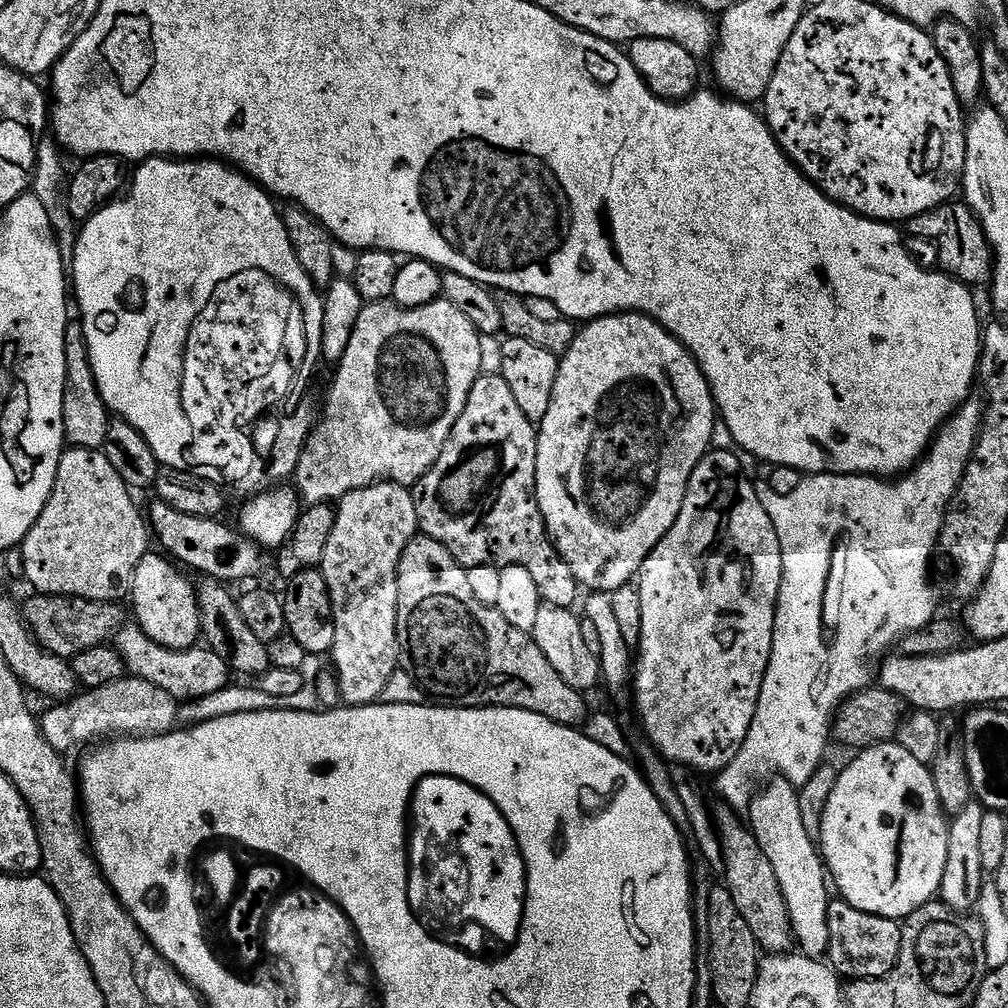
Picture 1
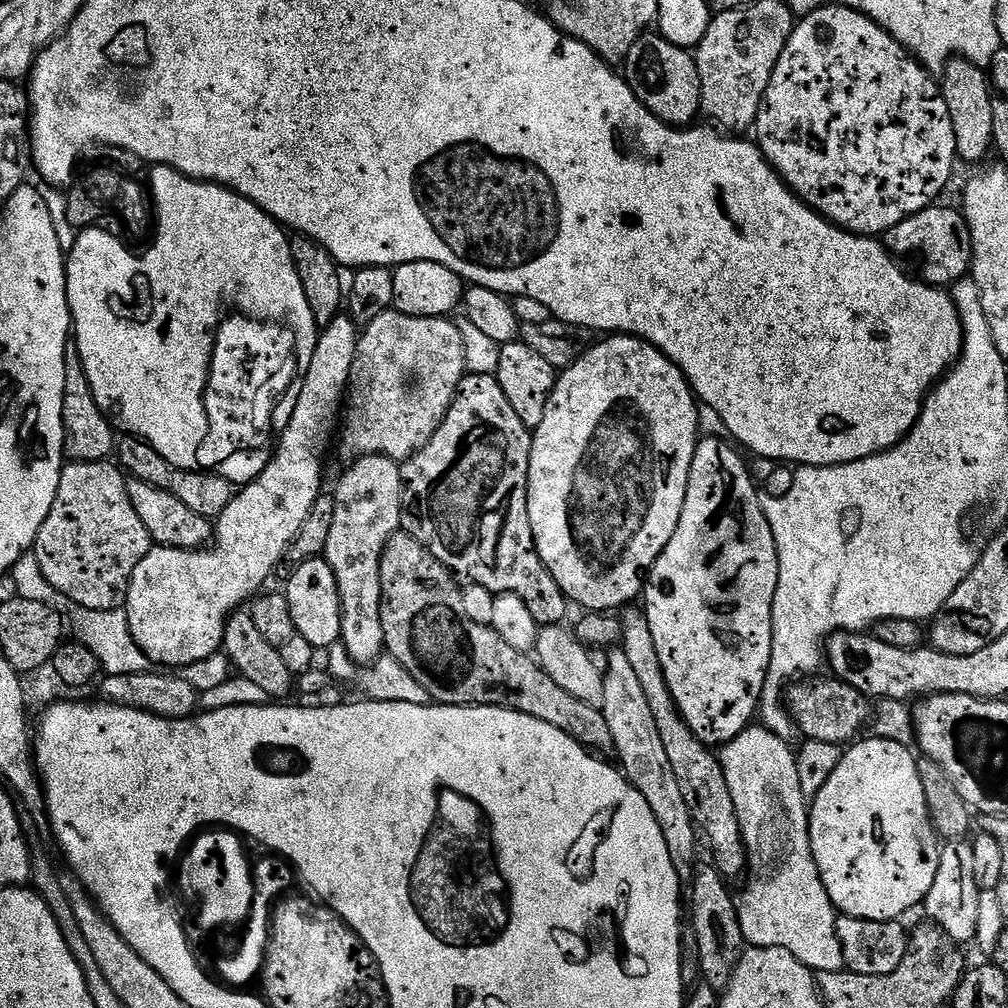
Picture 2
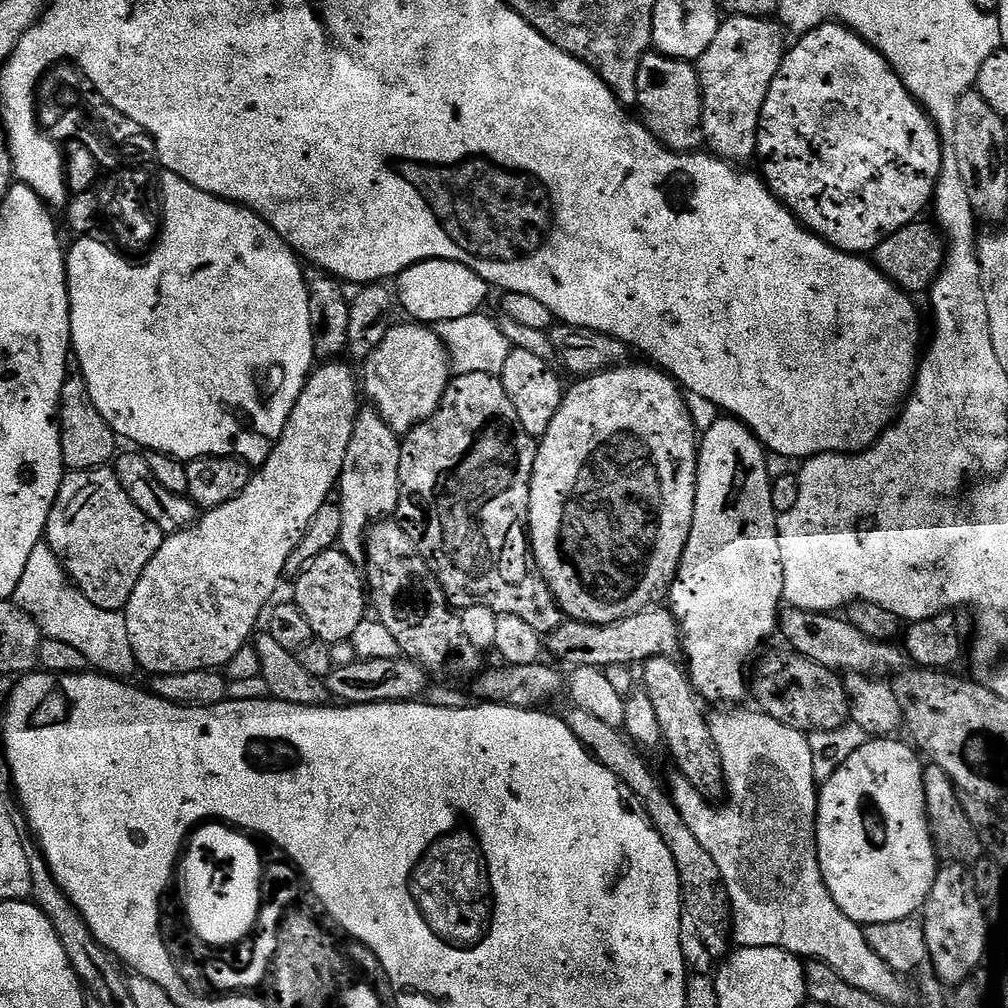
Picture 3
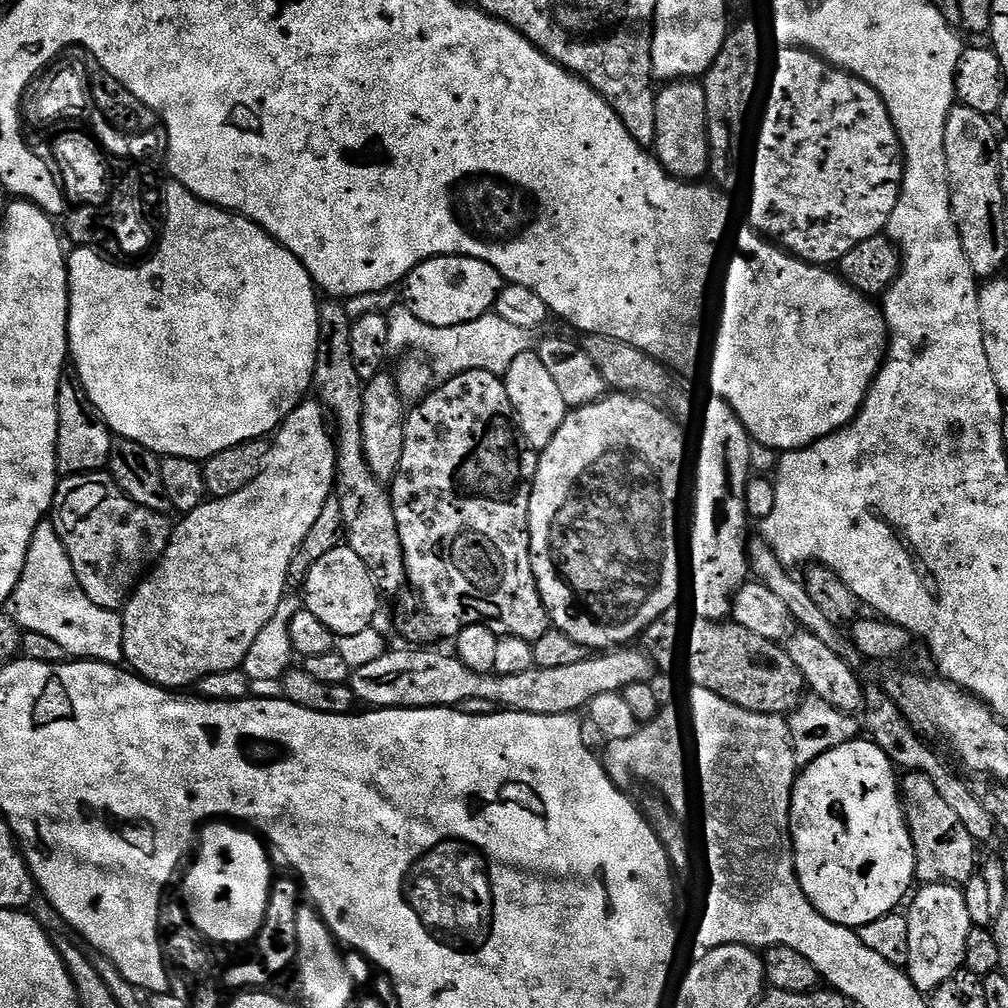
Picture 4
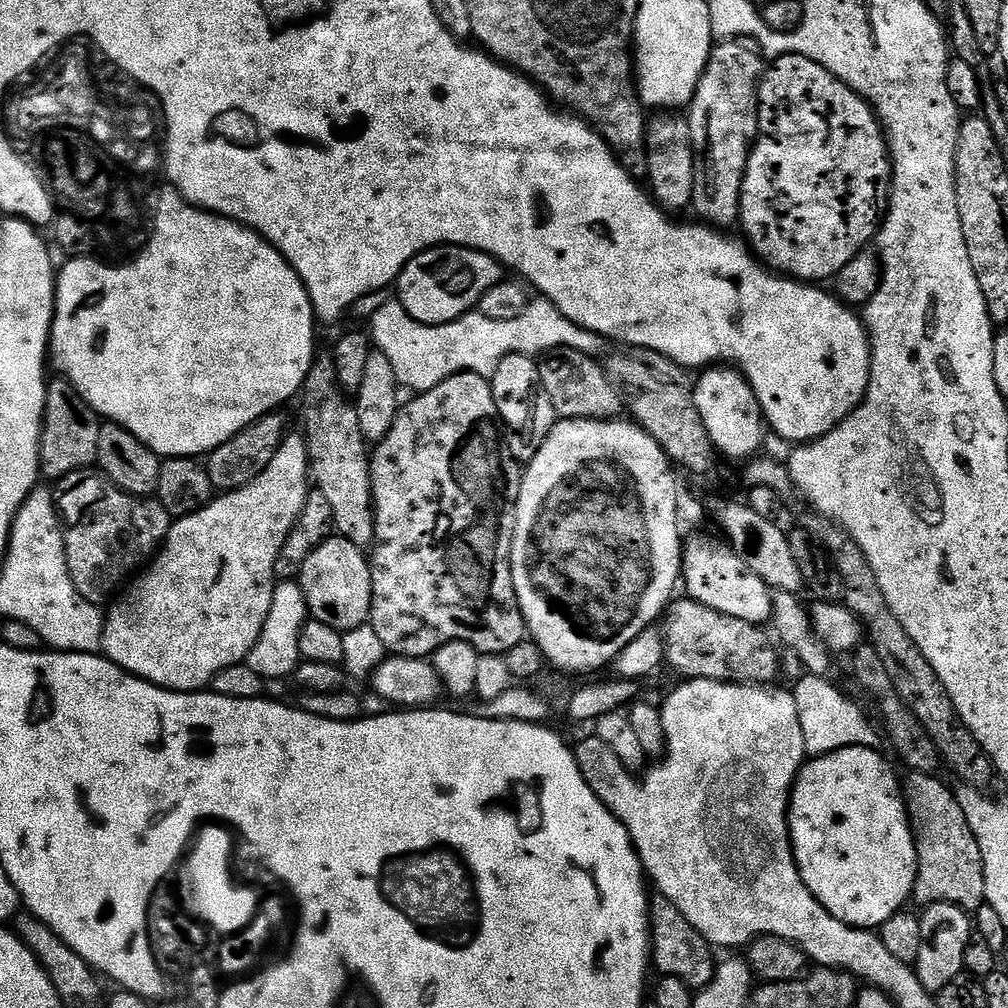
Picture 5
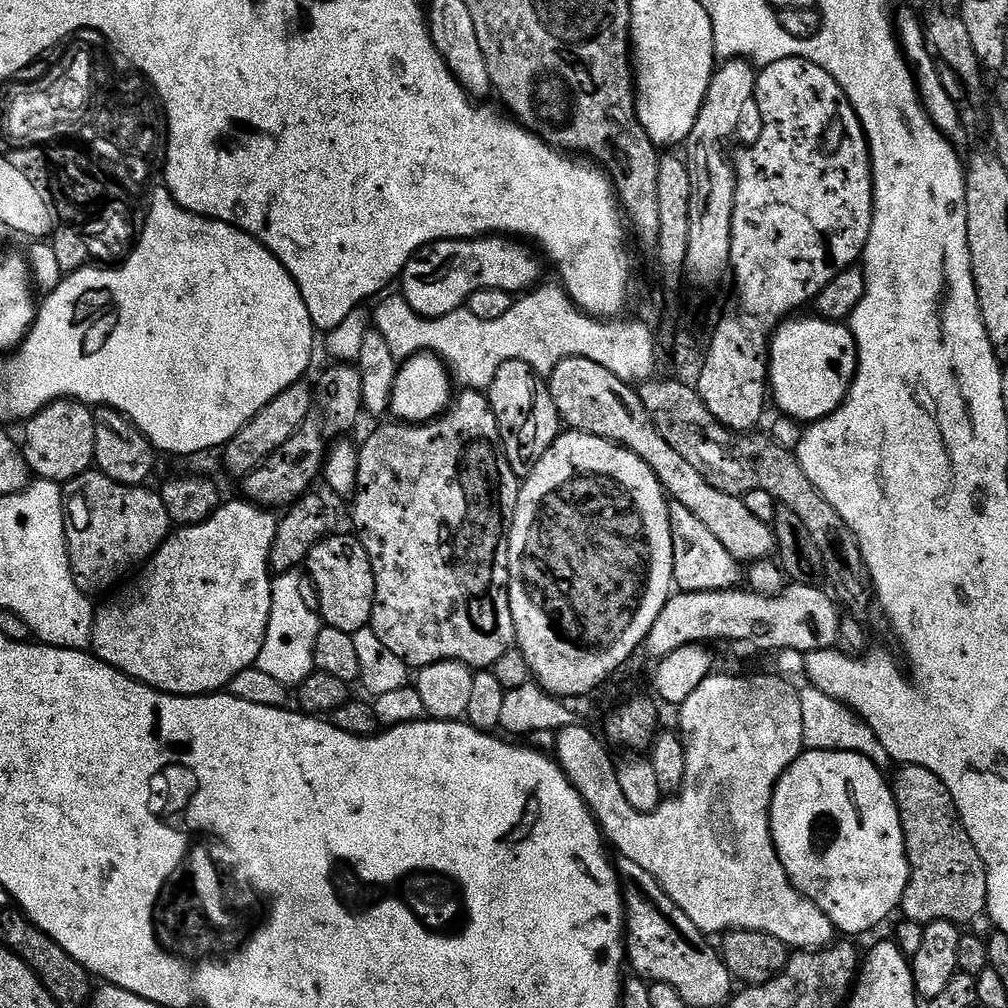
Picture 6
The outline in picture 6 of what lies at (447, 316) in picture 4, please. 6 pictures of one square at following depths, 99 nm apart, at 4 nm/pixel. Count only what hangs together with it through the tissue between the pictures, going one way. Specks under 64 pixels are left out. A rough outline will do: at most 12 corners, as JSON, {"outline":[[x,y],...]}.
{"outline":[[512,238],[439,240],[402,273],[404,301],[436,320],[478,290],[541,279]]}

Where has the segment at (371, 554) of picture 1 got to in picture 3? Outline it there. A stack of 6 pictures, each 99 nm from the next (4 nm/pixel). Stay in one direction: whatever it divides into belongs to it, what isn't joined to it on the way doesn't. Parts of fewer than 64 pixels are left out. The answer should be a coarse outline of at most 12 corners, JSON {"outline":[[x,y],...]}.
{"outline":[[357,411],[338,481],[338,547],[364,563],[369,528],[395,513],[401,437]]}

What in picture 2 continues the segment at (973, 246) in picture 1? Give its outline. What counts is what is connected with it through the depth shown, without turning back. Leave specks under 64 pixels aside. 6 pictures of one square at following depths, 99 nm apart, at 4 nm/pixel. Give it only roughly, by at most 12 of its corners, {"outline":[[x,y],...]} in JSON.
{"outline":[[929,206],[883,233],[893,256],[920,256],[925,284],[972,270],[963,211]]}

